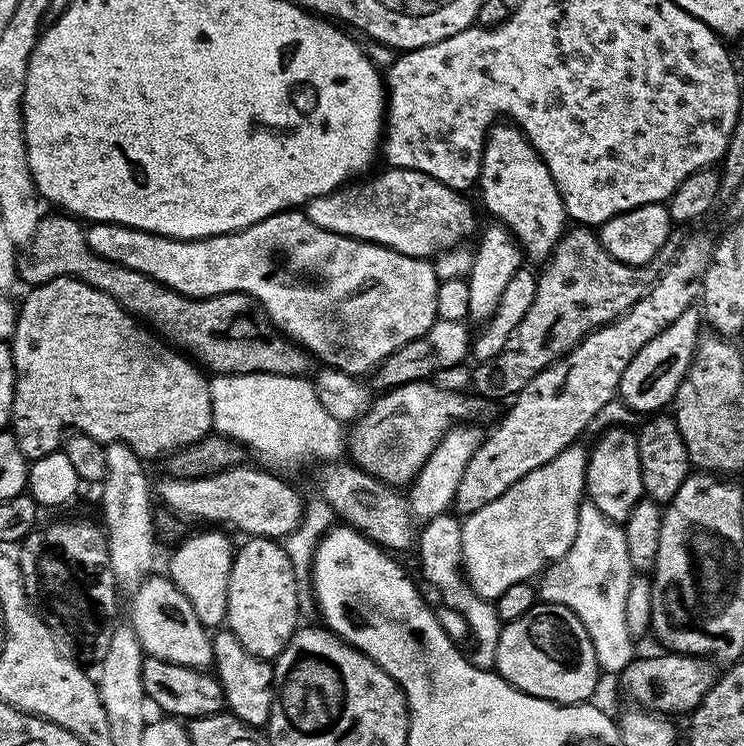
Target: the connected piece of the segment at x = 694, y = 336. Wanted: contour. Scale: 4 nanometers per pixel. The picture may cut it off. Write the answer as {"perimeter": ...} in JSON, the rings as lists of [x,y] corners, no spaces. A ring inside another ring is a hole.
{"perimeter":[[[695,307],[687,308],[682,314],[678,314],[678,318],[674,318],[674,322],[670,322],[670,326],[666,326],[666,330],[650,338],[650,342],[646,342],[646,346],[642,346],[638,354],[634,354],[630,366],[626,366],[622,374],[618,389],[619,399],[624,399],[626,407],[633,408],[636,412],[648,412],[644,414],[656,414],[675,401],[678,386],[688,373],[696,347],[702,339],[700,324],[702,328],[701,313]]]}

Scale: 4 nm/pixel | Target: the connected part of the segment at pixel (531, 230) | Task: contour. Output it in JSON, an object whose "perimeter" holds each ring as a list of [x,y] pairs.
{"perimeter":[[[497,122],[489,128],[480,163],[479,188],[489,214],[516,237],[523,255],[547,261],[566,231],[564,203],[550,170],[515,124]]]}

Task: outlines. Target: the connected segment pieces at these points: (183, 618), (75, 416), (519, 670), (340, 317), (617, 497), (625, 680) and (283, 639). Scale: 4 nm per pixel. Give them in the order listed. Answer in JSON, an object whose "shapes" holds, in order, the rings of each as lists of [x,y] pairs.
{"shapes":[[[[149,574],[144,580],[135,585],[132,596],[132,617],[130,623],[134,634],[138,638],[140,647],[144,649],[148,656],[162,658],[166,662],[174,662],[178,666],[190,666],[201,670],[207,669],[212,664],[212,641],[209,629],[198,622],[198,614],[194,614],[194,606],[186,602],[186,594],[174,586],[174,582],[168,579],[167,575]]],[[[59,276],[53,280],[37,283],[37,285],[37,288],[24,301],[19,301],[16,329],[10,339],[14,370],[16,371],[16,389],[14,390],[16,401],[12,403],[13,413],[10,421],[10,431],[16,437],[18,446],[26,459],[31,462],[57,451],[62,444],[62,433],[60,434],[60,431],[63,430],[64,424],[73,424],[73,429],[77,433],[89,435],[90,438],[100,441],[102,445],[121,440],[123,444],[130,445],[141,461],[144,462],[156,460],[159,456],[164,458],[169,454],[176,453],[192,444],[196,444],[213,431],[212,389],[209,377],[187,355],[181,354],[177,349],[165,343],[163,339],[153,335],[141,321],[130,315],[118,302],[114,302],[114,298],[110,298],[110,294],[102,294],[102,290],[83,284],[74,276]]],[[[538,602],[522,618],[507,621],[503,627],[494,643],[494,668],[507,684],[554,704],[582,704],[593,699],[596,683],[602,679],[594,642],[590,642],[586,626],[566,606]]],[[[300,210],[276,212],[249,228],[201,240],[171,240],[168,236],[130,226],[95,222],[87,225],[84,237],[94,254],[140,272],[184,296],[203,298],[221,296],[223,292],[246,293],[289,340],[299,344],[315,359],[317,356],[321,365],[337,368],[347,376],[367,377],[391,352],[406,346],[406,342],[427,337],[430,326],[438,319],[438,281],[433,265],[427,259],[322,230],[322,226],[314,226],[308,215]]],[[[612,428],[604,432],[596,440],[596,445],[591,445],[584,479],[584,491],[587,499],[606,518],[622,522],[634,510],[636,503],[645,499],[642,486],[642,470],[638,462],[638,442],[636,432],[628,428]]],[[[664,654],[634,658],[619,673],[618,680],[633,705],[657,714],[672,714],[675,708],[685,708],[690,714],[702,702],[704,695],[714,686],[718,675],[715,663],[705,662],[695,656]]],[[[262,536],[244,541],[232,558],[226,624],[250,654],[271,661],[288,645],[298,627],[300,592],[296,589],[296,572],[283,543]]]]}

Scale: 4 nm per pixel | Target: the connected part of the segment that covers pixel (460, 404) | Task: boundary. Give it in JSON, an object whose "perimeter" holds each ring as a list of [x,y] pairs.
{"perimeter":[[[419,380],[413,384],[403,384],[397,388],[381,391],[377,395],[380,397],[377,400],[375,397],[369,403],[367,410],[360,415],[360,419],[347,429],[346,452],[349,457],[352,455],[351,463],[386,485],[411,485],[441,438],[453,426],[459,425],[461,422],[475,421],[472,419],[480,412],[481,401],[475,395],[463,396],[460,392],[451,392],[448,388],[439,388],[438,385],[432,383],[428,380]]]}

